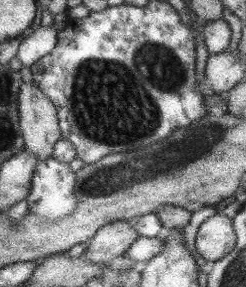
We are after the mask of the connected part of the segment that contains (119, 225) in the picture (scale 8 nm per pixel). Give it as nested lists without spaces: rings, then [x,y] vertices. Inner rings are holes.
[[[130,221],[108,222],[88,240],[87,248],[83,250],[81,257],[91,263],[109,263],[123,255],[138,237]]]

